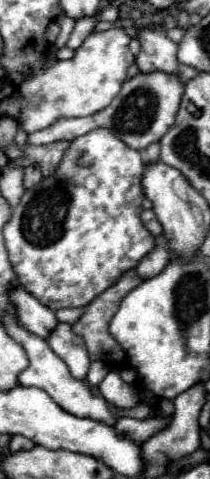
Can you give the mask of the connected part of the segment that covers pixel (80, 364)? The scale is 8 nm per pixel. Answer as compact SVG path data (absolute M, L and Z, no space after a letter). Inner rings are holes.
M59 324L51 336L49 336L49 346L51 350L69 366L73 378L77 380L85 380L87 372L89 372L89 356L87 356L87 348L83 344L81 336L75 336L71 330L71 324Z

